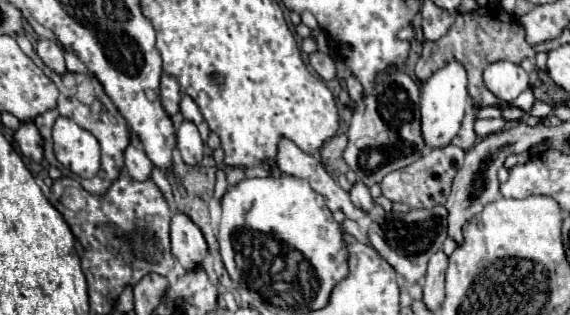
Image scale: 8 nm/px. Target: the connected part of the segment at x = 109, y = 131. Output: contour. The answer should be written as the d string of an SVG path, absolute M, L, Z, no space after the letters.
M16 35L16 41L18 41L20 49L22 49L22 51L24 51L24 53L26 53L26 55L28 55L28 57L30 57L30 59L32 59L32 61L34 61L34 63L36 63L36 65L38 65L38 67L40 67L40 69L42 69L54 83L56 83L56 87L60 89L58 107L40 114L34 119L34 123L36 123L40 135L42 135L42 141L44 141L44 145L42 145L44 149L44 159L49 165L60 169L63 176L79 179L78 176L72 174L70 170L66 169L56 160L52 140L52 125L54 125L54 121L56 121L58 115L64 115L64 117L68 117L68 119L74 119L82 129L90 131L90 133L98 139L102 159L100 173L98 173L94 179L82 179L80 185L82 185L88 193L92 193L92 195L102 195L102 193L106 193L106 189L120 177L120 171L122 171L122 167L124 167L124 151L126 151L126 147L130 145L130 129L128 129L124 117L122 117L120 111L114 107L114 103L106 97L106 93L102 91L102 87L100 87L98 83L94 85L94 87L96 87L96 101L94 101L94 107L88 107L88 105L80 103L80 101L74 97L74 91L76 91L76 87L78 87L78 81L88 79L88 75L76 75L76 73L64 73L64 75L58 75L58 73L54 73L50 67L44 65L44 61L36 55L36 51L34 51L32 43L26 39L26 35Z

